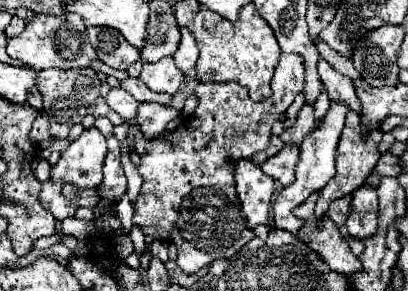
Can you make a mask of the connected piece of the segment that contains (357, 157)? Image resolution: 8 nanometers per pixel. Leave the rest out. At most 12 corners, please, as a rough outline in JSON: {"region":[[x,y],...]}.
{"region":[[347,113],[337,147],[337,175],[319,191],[317,223],[331,201],[357,191],[379,161],[381,131],[361,139]]}

